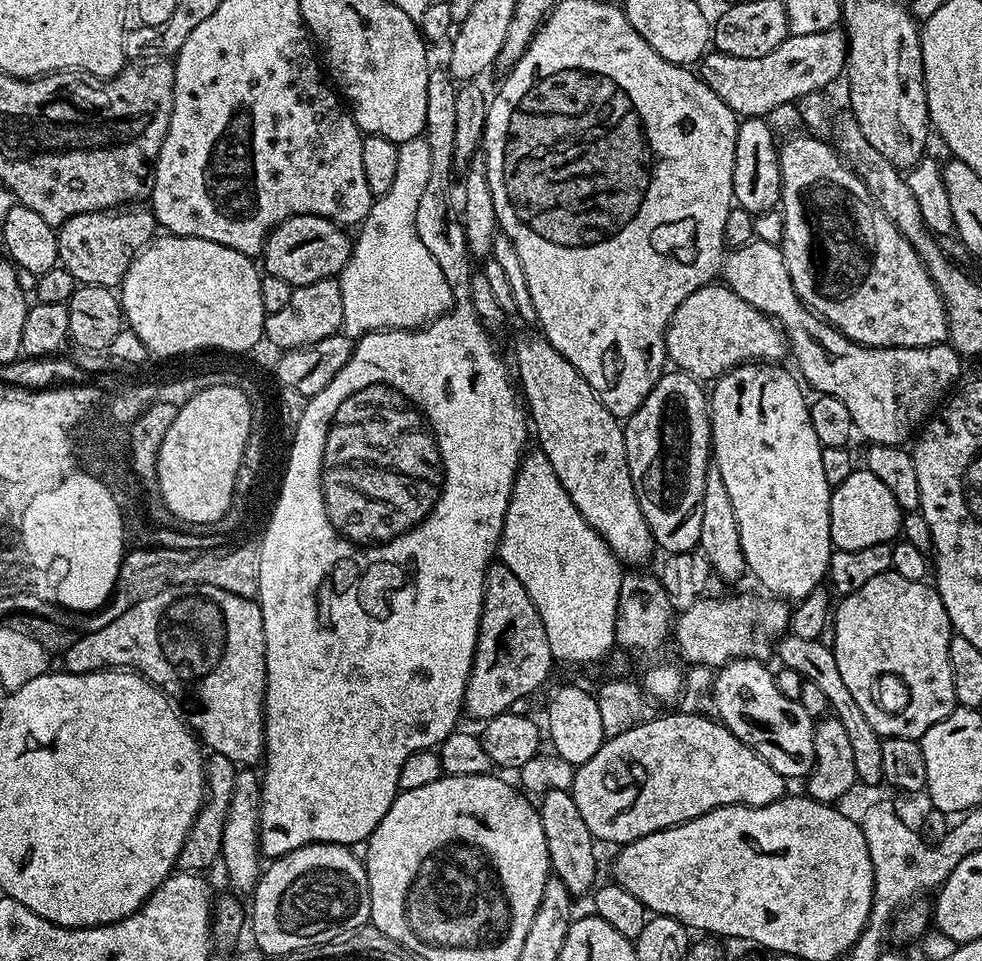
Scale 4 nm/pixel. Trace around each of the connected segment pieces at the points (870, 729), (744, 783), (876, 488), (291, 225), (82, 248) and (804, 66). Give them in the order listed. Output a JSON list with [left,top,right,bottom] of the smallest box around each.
[[774,634,884,785],[570,710,785,846],[830,470,902,550],[262,216,354,288],[58,206,158,289],[698,27,847,118]]

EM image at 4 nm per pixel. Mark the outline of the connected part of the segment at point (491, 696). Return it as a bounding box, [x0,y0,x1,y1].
[464,562,554,722]

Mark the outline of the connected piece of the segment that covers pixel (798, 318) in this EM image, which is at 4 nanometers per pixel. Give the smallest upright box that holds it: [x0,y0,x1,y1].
[730,242,962,437]

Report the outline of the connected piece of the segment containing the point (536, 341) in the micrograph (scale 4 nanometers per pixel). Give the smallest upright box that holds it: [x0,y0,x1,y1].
[516,331,654,565]

